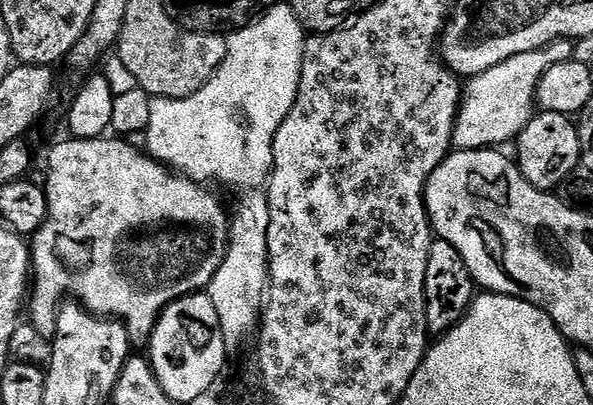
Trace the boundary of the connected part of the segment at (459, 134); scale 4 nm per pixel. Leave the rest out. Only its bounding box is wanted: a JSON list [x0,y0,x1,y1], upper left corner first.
[454,39,575,150]

